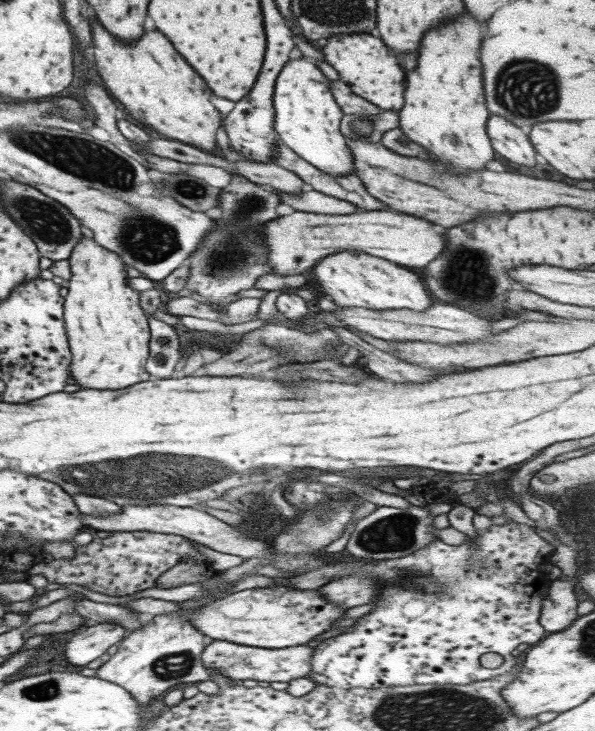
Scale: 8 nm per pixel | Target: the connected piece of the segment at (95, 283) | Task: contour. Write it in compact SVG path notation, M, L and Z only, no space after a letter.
M84 231L68 259L71 277L67 280L67 295L63 297L62 317L71 356L70 378L80 389L115 390L151 380L144 364L149 358L148 319L143 315L139 292L127 285L128 277L121 258L97 246Z

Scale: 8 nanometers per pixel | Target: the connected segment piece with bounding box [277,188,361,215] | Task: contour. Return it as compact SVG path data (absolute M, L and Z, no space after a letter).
M306 188L300 193L277 192L281 204L291 206L296 212L309 212L327 215L351 215L358 211L358 208L347 202L332 196L327 196L322 192Z

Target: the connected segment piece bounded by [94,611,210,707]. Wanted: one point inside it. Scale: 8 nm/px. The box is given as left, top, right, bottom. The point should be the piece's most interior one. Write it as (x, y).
(164, 653)

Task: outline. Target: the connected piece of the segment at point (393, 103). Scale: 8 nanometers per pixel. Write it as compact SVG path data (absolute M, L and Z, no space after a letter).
M375 34L333 35L326 40L320 51L325 61L315 61L313 64L319 67L327 80L343 81L354 95L374 104L382 111L397 112L403 106L407 70L399 66L399 58L395 58L393 54L389 56L389 50L385 48L383 40L379 40Z

